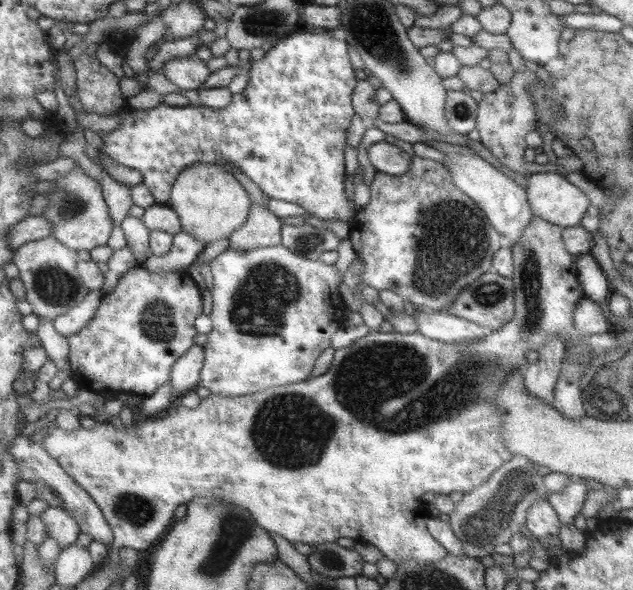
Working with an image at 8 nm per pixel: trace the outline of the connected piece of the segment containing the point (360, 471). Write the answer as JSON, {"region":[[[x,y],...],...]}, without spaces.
{"region":[[[532,215],[530,221],[521,231],[519,238],[511,246],[512,254],[512,282],[514,316],[506,324],[502,324],[496,331],[487,332],[482,338],[470,342],[470,344],[444,343],[438,340],[432,340],[422,336],[422,334],[406,333],[400,334],[388,331],[382,333],[379,331],[370,331],[362,338],[356,339],[352,344],[344,348],[335,349],[332,362],[328,370],[320,376],[314,378],[308,377],[306,380],[298,381],[285,385],[278,385],[272,388],[264,389],[258,392],[226,396],[212,394],[202,398],[199,404],[193,409],[186,408],[180,404],[170,404],[168,408],[161,413],[148,416],[145,420],[134,425],[134,432],[128,432],[125,428],[118,430],[109,422],[98,423],[94,428],[78,428],[74,431],[64,431],[61,428],[51,425],[52,431],[46,433],[46,437],[41,441],[41,446],[56,462],[68,473],[78,486],[82,487],[90,498],[99,506],[104,520],[110,526],[113,534],[112,548],[133,548],[135,551],[148,550],[153,543],[159,542],[162,536],[169,529],[173,521],[172,515],[174,508],[180,504],[187,504],[194,496],[208,498],[210,502],[218,504],[232,504],[238,508],[244,508],[250,512],[254,522],[267,532],[279,534],[289,543],[303,542],[308,545],[315,545],[324,542],[336,542],[337,538],[351,538],[354,542],[362,545],[374,546],[384,554],[384,557],[392,562],[414,560],[416,563],[436,563],[436,561],[446,556],[442,545],[438,544],[428,530],[423,521],[421,513],[422,504],[420,496],[424,492],[449,493],[449,492],[468,492],[471,488],[476,488],[486,482],[486,478],[504,462],[512,458],[512,454],[503,446],[503,441],[499,436],[502,431],[502,418],[498,410],[494,408],[496,400],[492,398],[498,387],[506,381],[506,375],[512,373],[512,369],[523,371],[526,366],[526,351],[536,350],[544,339],[550,335],[558,335],[562,344],[582,343],[584,347],[590,347],[597,356],[606,356],[608,352],[617,347],[616,337],[607,331],[588,336],[580,336],[574,329],[573,312],[577,303],[585,297],[576,274],[574,272],[575,256],[571,255],[563,246],[560,236],[562,228],[554,224],[546,223],[540,217]]]}

